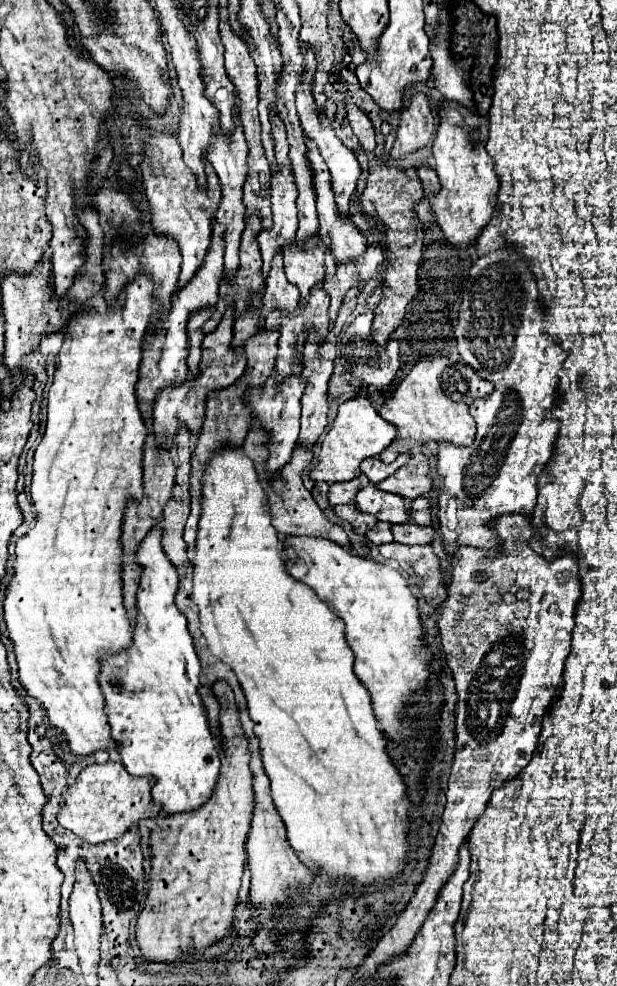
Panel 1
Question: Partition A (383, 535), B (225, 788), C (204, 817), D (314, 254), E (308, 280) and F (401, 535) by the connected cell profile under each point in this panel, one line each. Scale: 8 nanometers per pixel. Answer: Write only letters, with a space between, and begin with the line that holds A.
A
B C
D E
F

